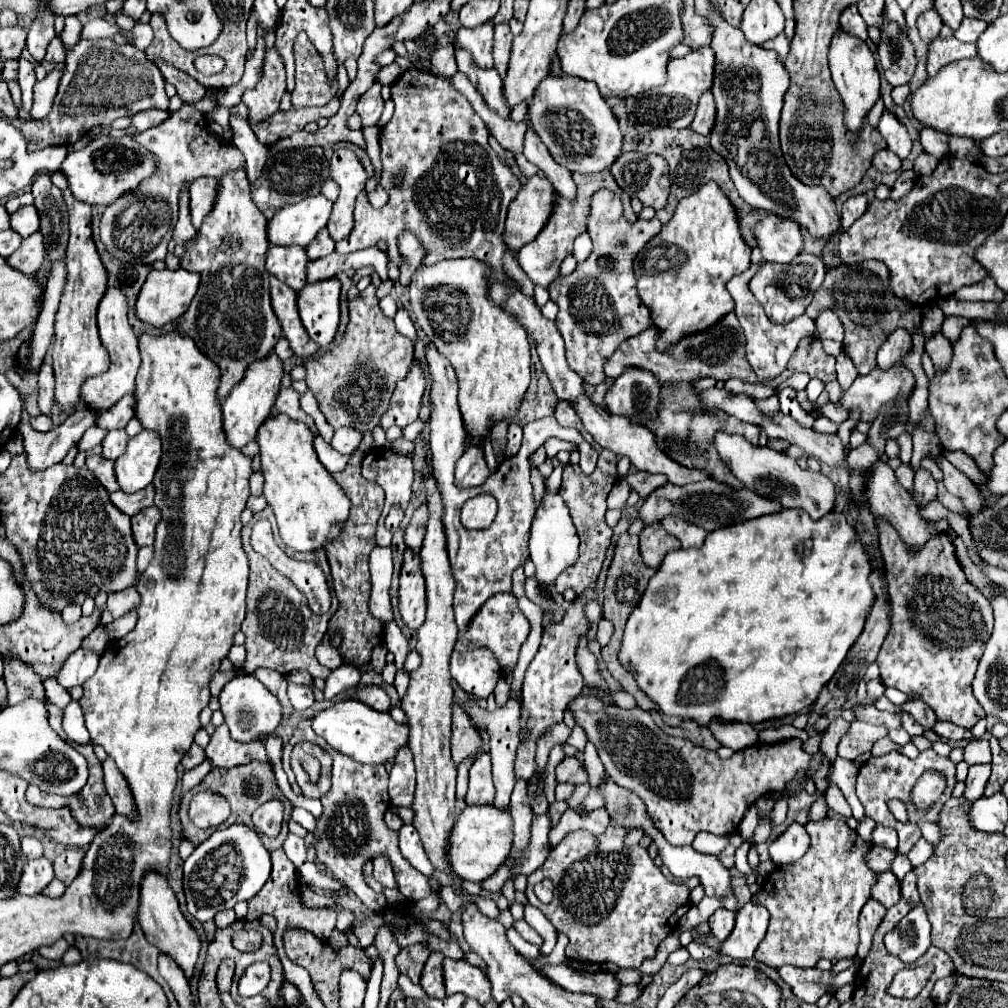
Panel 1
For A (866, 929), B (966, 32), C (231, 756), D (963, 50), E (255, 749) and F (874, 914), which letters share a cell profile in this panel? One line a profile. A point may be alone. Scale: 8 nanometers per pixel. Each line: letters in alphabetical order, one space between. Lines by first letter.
A F
B
C E
D

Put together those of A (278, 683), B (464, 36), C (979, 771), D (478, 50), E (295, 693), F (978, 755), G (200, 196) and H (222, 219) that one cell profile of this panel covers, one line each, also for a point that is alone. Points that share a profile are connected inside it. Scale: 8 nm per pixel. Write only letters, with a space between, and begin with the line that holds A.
A
B D
C
E
F
G
H

